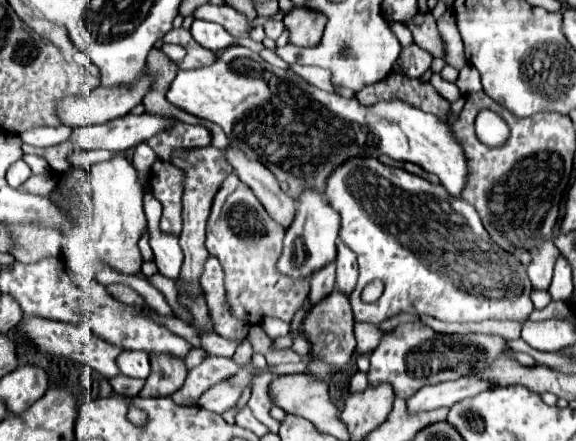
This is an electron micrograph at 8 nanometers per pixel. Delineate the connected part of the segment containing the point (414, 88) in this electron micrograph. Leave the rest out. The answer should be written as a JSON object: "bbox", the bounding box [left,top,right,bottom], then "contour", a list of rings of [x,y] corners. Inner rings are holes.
{"bbox":[356,75,458,123],"contour":[[[388,75],[384,81],[364,87],[356,93],[356,99],[364,107],[372,107],[378,101],[400,99],[412,107],[418,107],[426,113],[434,113],[438,117],[446,117],[450,123],[456,121],[458,115],[450,111],[450,103],[442,99],[430,83],[420,83],[420,79],[410,79],[406,75]]]}

